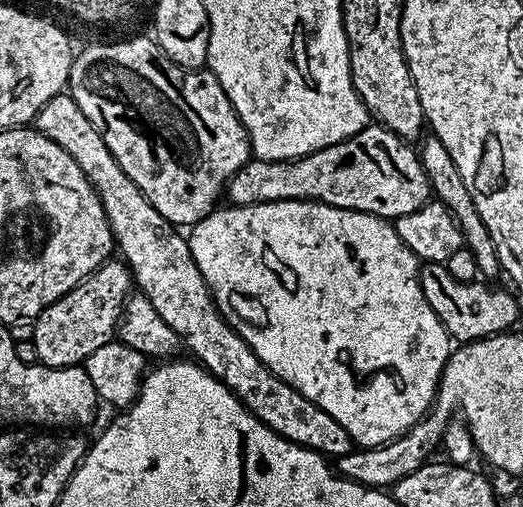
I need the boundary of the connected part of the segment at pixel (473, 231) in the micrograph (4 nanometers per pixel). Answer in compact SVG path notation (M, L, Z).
M430 132L421 139L420 157L424 172L430 181L433 197L442 202L444 208L448 208L448 212L452 212L452 216L458 222L458 226L462 229L465 249L470 250L472 256L476 256L476 268L479 275L486 280L499 277L502 265L496 256L496 244L492 244L492 236L488 236L488 228L484 228L484 220L480 220L480 212L476 212L476 204L472 204L472 192L468 192L468 187L460 176L460 168L456 168L448 148L444 148L442 141Z

